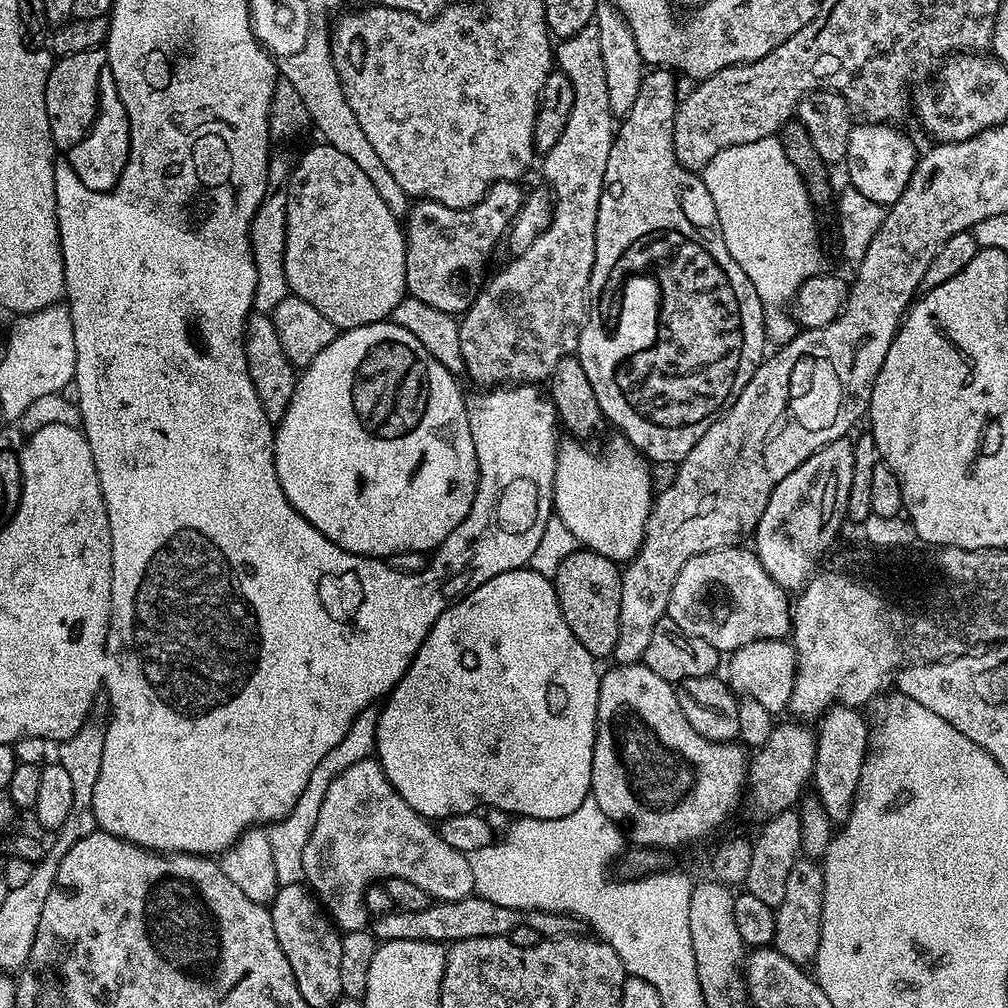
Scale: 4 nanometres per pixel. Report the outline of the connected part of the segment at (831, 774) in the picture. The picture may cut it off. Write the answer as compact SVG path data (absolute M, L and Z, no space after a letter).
M839 702L832 705L819 717L814 735L816 737L816 771L814 773L815 795L824 812L833 822L843 822L852 809L856 797L856 786L860 781L860 770L870 750L870 724L860 717L854 708L847 708Z

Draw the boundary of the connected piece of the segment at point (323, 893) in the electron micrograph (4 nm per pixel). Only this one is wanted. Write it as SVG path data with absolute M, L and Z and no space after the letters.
M372 758L354 762L330 782L322 798L313 832L302 851L302 870L307 887L318 897L323 911L330 914L341 933L361 931L369 923L364 890L370 884L390 878L406 878L406 882L422 886L422 890L426 890L429 898L436 902L461 900L474 892L471 859L465 853L454 850L454 846L446 846L439 831L425 817L419 816L406 802L406 798L402 798L402 794L394 790L380 763Z

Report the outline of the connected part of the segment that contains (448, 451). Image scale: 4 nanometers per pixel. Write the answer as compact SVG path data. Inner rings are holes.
M379 320L377 324L343 329L334 338L334 342L330 342L330 346L326 346L326 350L322 350L299 373L290 406L286 406L286 414L282 414L280 423L274 428L274 470L290 506L294 506L294 510L298 510L298 514L302 514L302 518L306 518L306 522L310 522L310 526L319 530L327 540L334 542L342 550L359 556L387 558L396 556L399 552L428 554L439 548L441 542L464 521L466 514L470 514L470 506L474 502L474 494L480 481L474 438L470 438L470 422L466 418L465 393L460 392L456 381L457 377L442 362L436 361L414 334L400 325Z

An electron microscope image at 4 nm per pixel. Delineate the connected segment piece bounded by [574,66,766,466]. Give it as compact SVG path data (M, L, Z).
M659 66L645 71L644 81L638 90L638 102L634 102L628 115L619 121L615 129L610 158L606 158L606 174L598 202L596 253L588 283L586 319L580 329L578 346L574 353L582 370L586 370L586 378L590 378L590 386L594 386L601 417L607 423L609 420L616 427L615 431L631 442L645 460L653 465L672 464L671 466L679 465L680 461L686 458L686 454L690 454L701 432L714 426L719 416L736 401L738 394L742 394L746 382L750 382L750 378L766 359L764 307L758 298L758 290L754 290L754 282L746 278L742 266L738 266L738 262L730 258L730 250L726 250L726 242L722 238L718 222L718 210L714 210L714 198L710 198L710 190L706 190L703 179L697 173L687 172L674 154L674 118L678 107L675 78L677 79L669 69Z

